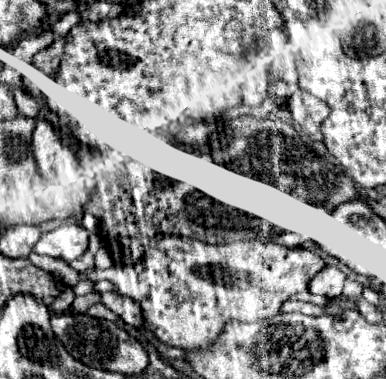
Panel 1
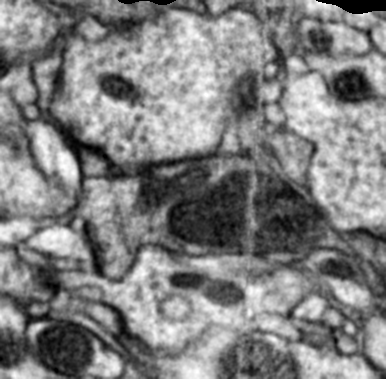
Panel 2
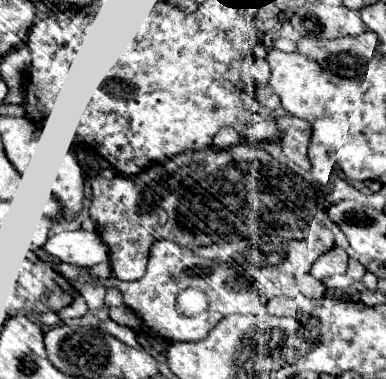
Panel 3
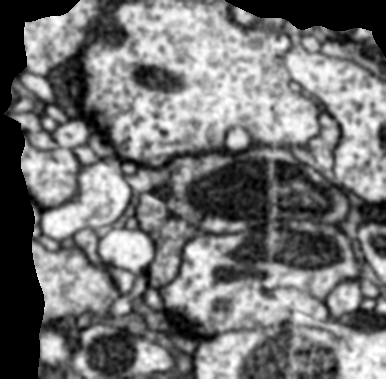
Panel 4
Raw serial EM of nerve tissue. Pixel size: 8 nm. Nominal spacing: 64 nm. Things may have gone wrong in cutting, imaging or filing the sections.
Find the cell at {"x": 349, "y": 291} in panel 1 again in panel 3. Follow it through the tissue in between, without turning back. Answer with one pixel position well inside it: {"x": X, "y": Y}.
{"x": 356, "y": 271}

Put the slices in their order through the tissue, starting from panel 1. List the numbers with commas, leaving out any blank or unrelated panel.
1, 2, 3, 4

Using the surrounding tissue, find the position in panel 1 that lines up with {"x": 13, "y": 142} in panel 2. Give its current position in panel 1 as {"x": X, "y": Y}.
{"x": 11, "y": 144}

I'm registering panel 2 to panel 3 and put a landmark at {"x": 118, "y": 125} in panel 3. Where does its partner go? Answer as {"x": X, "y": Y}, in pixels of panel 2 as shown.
{"x": 123, "y": 127}

